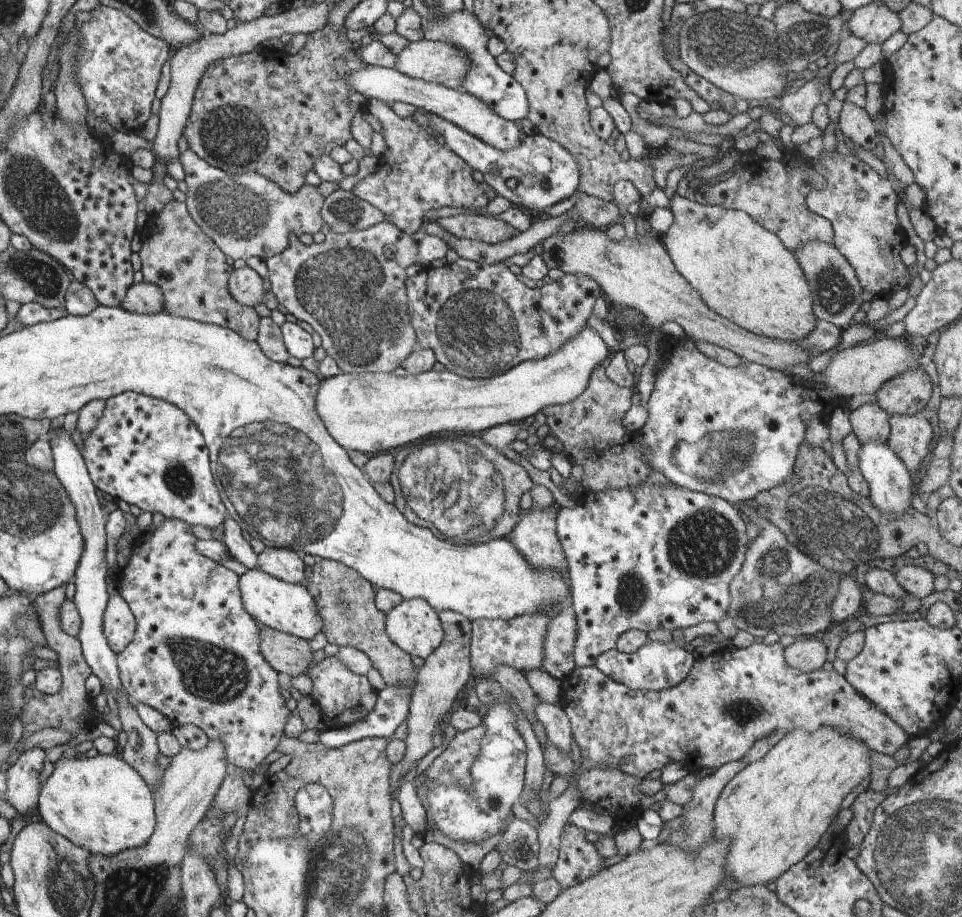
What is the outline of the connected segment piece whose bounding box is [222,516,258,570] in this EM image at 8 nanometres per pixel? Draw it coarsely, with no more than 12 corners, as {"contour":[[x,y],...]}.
{"contour":[[229,516],[222,530],[228,556],[248,570],[258,558],[242,536],[240,524]]}

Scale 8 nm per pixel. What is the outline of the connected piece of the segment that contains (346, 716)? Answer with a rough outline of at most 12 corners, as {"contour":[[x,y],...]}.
{"contour":[[336,656],[310,670],[328,728],[360,722],[376,692]]}

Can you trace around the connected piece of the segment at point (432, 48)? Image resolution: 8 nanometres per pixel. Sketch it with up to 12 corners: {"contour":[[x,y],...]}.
{"contour":[[410,41],[394,69],[459,89],[468,54],[448,42]]}

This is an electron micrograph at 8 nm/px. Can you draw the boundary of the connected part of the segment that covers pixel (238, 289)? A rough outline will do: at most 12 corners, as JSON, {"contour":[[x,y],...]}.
{"contour":[[249,267],[233,269],[228,288],[247,307],[260,305],[262,278]]}

